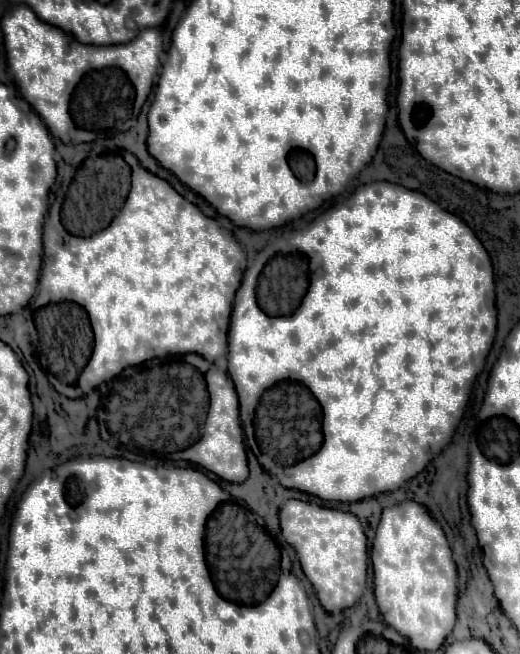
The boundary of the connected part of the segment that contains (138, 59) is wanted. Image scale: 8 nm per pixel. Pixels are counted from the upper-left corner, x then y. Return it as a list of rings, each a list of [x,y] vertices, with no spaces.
[[[19,5],[11,15],[7,15],[1,21],[1,29],[5,37],[7,71],[15,77],[21,97],[37,111],[49,133],[61,143],[87,143],[99,137],[109,137],[127,131],[137,121],[137,115],[151,91],[153,75],[159,69],[159,53],[163,45],[159,29],[141,31],[137,39],[123,45],[81,45],[69,33],[39,21],[27,5]]]

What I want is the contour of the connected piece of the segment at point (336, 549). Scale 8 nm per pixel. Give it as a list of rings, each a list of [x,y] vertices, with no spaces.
[[[287,501],[279,511],[283,539],[295,549],[305,577],[315,587],[317,599],[327,613],[353,607],[367,579],[367,537],[355,515],[325,509],[315,503]]]

